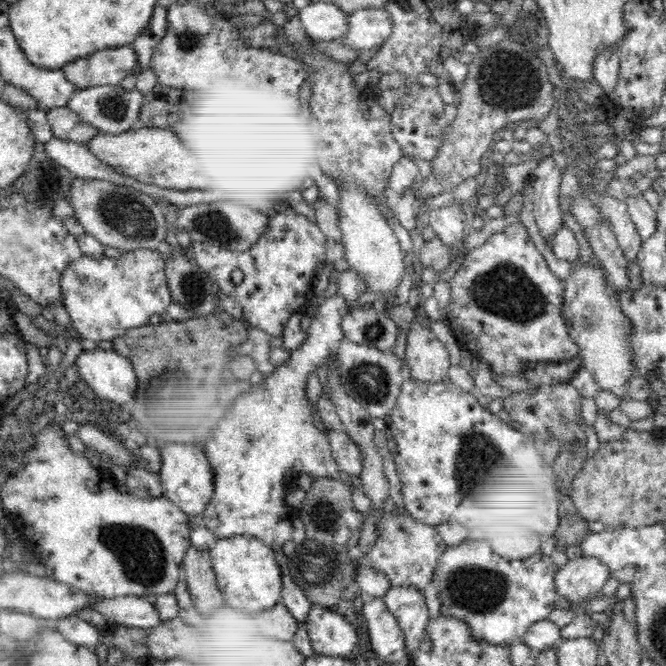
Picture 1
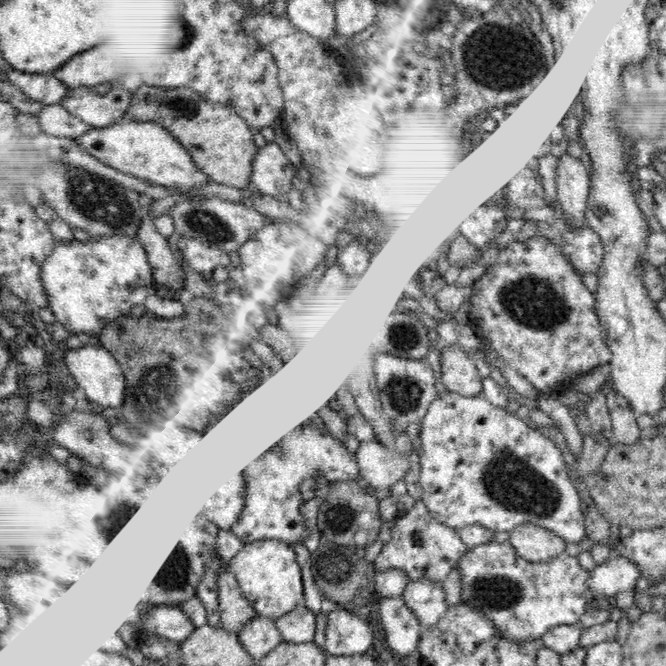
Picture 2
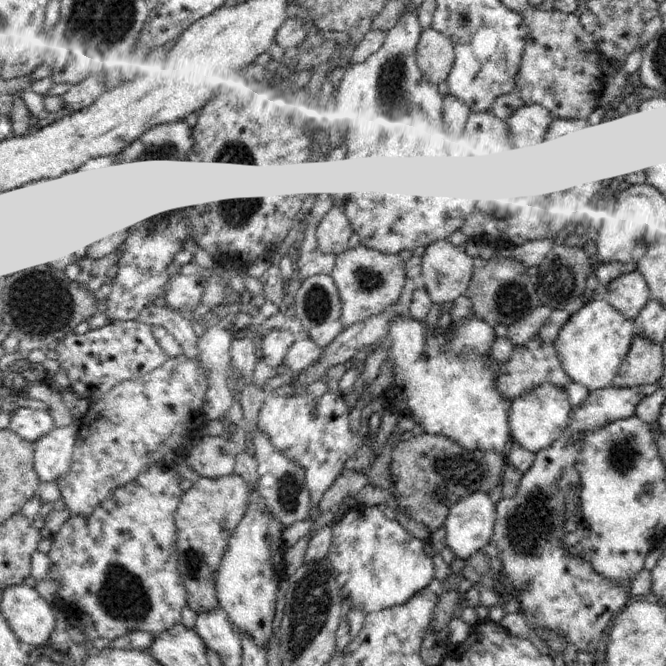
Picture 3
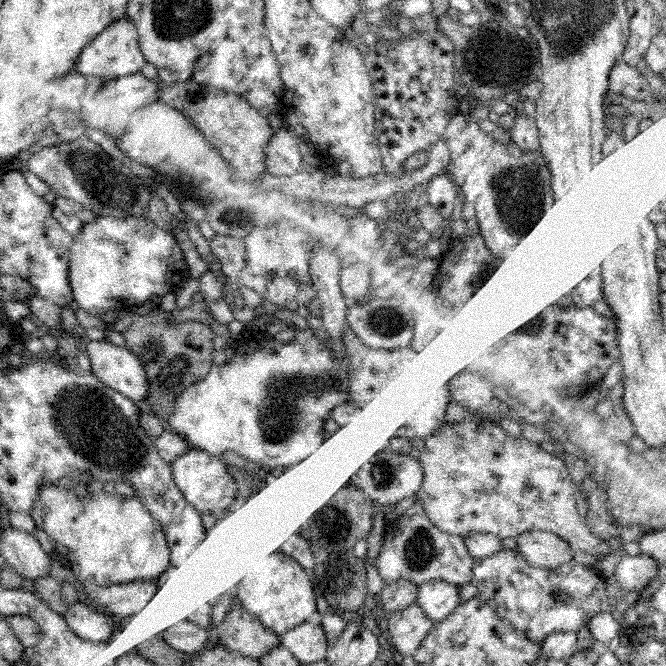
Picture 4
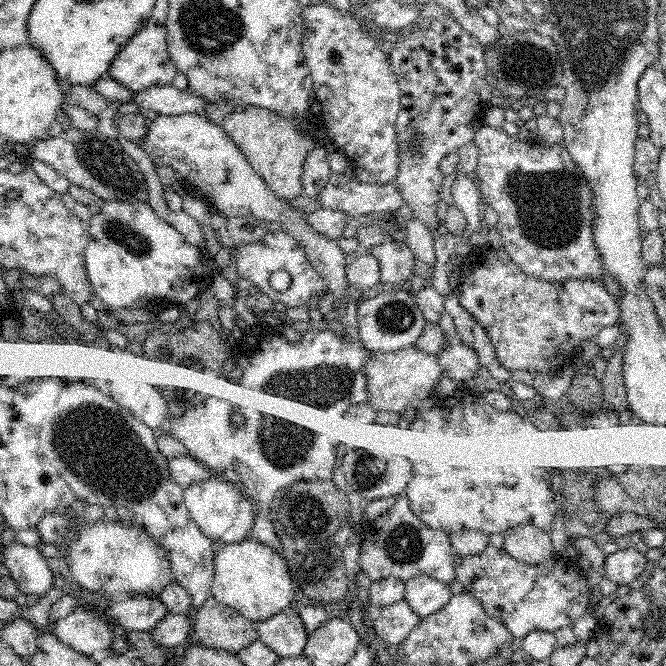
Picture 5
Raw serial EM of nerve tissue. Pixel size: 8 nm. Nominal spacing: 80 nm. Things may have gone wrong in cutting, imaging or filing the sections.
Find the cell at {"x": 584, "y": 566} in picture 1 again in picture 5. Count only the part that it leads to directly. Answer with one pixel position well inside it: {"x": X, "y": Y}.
{"x": 622, "y": 567}

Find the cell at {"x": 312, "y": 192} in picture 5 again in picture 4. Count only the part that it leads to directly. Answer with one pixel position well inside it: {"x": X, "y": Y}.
{"x": 283, "y": 157}

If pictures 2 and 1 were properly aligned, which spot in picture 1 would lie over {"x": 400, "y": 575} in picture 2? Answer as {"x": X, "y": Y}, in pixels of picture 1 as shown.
{"x": 386, "y": 576}

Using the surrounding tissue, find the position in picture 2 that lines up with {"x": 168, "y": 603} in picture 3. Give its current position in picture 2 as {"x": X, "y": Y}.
{"x": 159, "y": 71}

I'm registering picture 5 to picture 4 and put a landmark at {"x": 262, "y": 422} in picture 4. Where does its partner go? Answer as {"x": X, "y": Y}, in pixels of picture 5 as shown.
{"x": 268, "y": 442}

